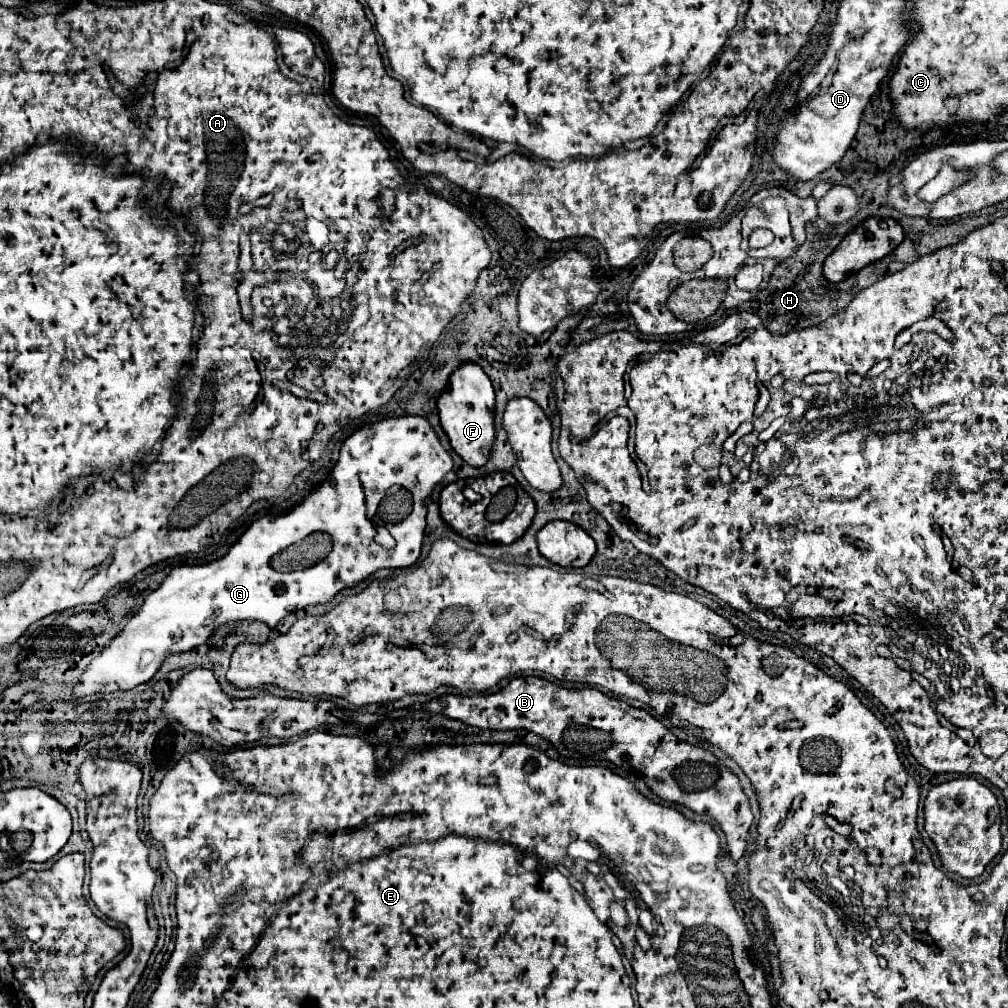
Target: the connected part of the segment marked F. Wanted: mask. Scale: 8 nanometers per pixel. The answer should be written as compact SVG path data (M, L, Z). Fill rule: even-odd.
M461 364L455 374L449 378L449 388L439 396L437 402L439 418L445 434L449 436L451 448L473 468L481 468L487 464L491 446L495 440L495 392L489 382L489 376L477 364Z

